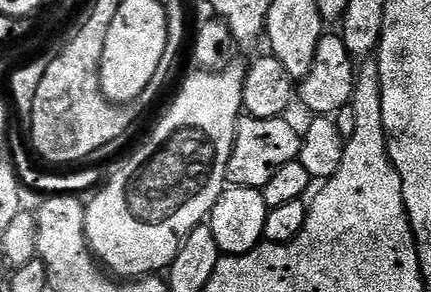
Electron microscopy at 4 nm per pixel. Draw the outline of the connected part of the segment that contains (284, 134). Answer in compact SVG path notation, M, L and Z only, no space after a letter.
M248 115L242 116L237 123L237 134L231 151L231 159L227 163L226 182L230 186L238 185L248 189L262 189L279 167L298 160L301 155L302 134L299 129L285 117L271 119L255 119Z

